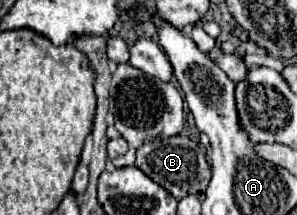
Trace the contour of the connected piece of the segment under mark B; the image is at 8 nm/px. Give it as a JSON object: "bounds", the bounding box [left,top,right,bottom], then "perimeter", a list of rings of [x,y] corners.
{"bounds":[135,137,211,199],"perimeter":[[[165,137],[165,139],[153,139],[145,143],[137,151],[135,167],[139,167],[147,177],[151,177],[157,185],[167,189],[175,199],[183,199],[187,195],[203,197],[211,179],[211,167],[207,163],[205,147],[191,141],[189,137]]]}

